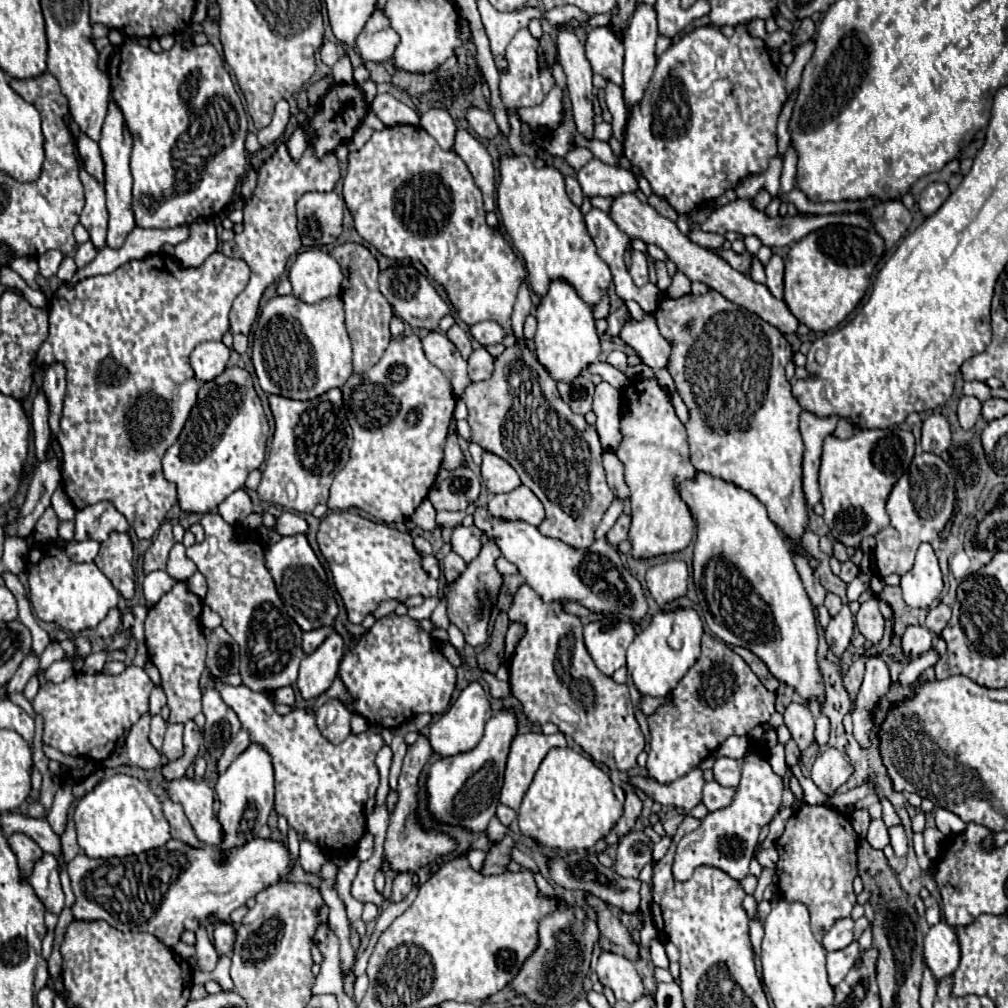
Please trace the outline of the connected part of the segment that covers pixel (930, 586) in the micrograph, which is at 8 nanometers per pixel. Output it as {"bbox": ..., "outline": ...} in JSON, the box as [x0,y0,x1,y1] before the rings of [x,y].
{"bbox":[901,543,943,607],"outline":[[[929,543],[919,545],[913,569],[901,577],[901,589],[909,607],[929,607],[939,597],[943,579],[937,555]]]}

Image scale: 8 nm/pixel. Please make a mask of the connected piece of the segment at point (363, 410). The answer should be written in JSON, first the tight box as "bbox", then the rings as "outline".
{"bbox":[329,335,455,523],"outline":[[[417,335],[393,339],[369,373],[353,373],[341,387],[353,429],[351,459],[331,485],[329,509],[357,507],[385,523],[405,523],[437,479],[455,397],[447,377],[427,361]]]}

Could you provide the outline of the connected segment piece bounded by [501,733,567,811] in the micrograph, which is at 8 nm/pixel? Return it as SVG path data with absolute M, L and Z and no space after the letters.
M525 733L517 735L511 743L511 753L505 769L505 783L501 789L501 803L519 809L521 799L527 791L527 787L533 781L535 771L539 769L539 763L553 747L567 747L565 735L543 735L543 733Z

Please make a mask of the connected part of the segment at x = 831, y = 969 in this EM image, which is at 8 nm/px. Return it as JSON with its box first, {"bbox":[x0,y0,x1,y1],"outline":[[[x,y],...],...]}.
{"bbox":[827,941,859,985],"outline":[[[857,941],[847,945],[845,949],[827,953],[827,973],[829,973],[831,985],[839,985],[839,981],[843,981],[843,977],[849,973],[849,969],[855,965],[857,959],[859,959],[859,943]]]}

